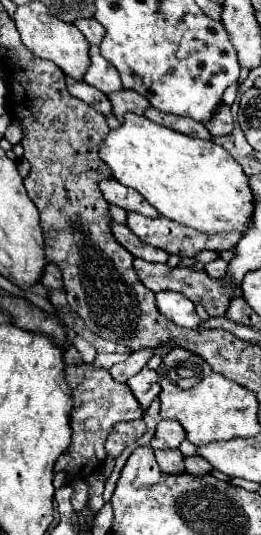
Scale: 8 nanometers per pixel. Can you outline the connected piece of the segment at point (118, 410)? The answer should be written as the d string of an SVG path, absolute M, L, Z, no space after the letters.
M79 364L79 366L67 366L65 368L65 380L71 388L73 396L73 410L69 414L69 426L73 430L71 434L71 446L65 454L57 458L55 470L65 470L69 476L77 478L85 472L87 476L95 474L101 464L105 462L105 438L115 422L121 420L137 420L143 416L141 404L135 400L131 388L127 384L115 382L109 376L109 370L95 368L91 364Z

